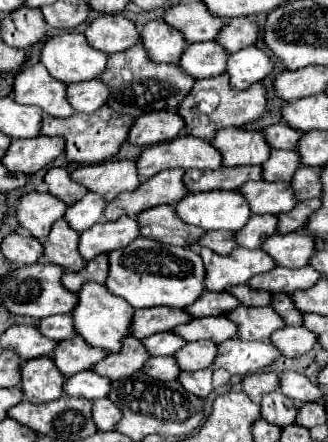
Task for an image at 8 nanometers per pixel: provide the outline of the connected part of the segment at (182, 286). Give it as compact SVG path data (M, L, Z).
M139 237L133 245L109 253L109 259L111 269L105 283L107 289L119 297L125 297L125 301L129 301L135 309L157 305L183 309L205 293L205 265L201 255L189 247L173 247Z

